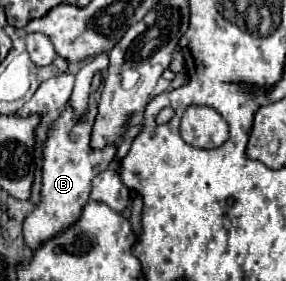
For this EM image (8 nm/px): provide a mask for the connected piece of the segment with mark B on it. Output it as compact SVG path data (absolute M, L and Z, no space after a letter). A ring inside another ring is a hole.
M96 72L92 78L92 90L90 90L86 114L78 116L74 112L72 104L68 102L66 110L58 116L58 120L54 120L54 124L48 130L48 138L46 138L44 150L42 150L40 204L24 220L24 240L30 248L36 248L38 244L42 244L42 240L46 240L46 236L54 236L54 232L62 232L62 228L66 228L66 224L72 224L74 220L78 220L82 206L88 202L88 196L90 196L92 178L96 176L96 172L106 170L116 156L118 142L108 144L102 150L94 150L90 146L92 126L94 126L94 118L98 112L96 90L102 86L102 80L104 80L102 72Z

